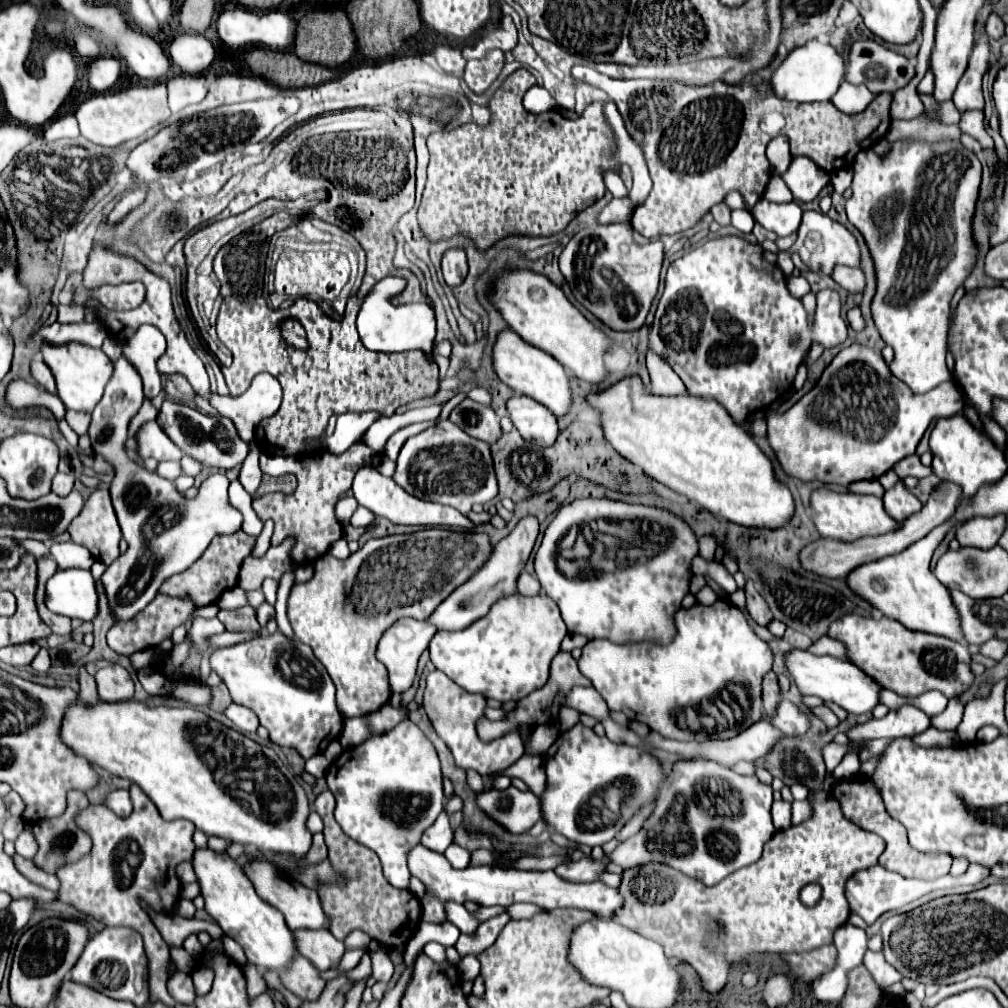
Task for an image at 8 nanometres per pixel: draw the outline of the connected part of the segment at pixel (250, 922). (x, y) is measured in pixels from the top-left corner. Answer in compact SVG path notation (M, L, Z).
M206 847L194 851L192 867L200 885L200 895L206 903L206 913L222 927L228 937L242 945L248 961L256 967L270 967L274 971L288 967L296 953L292 931L284 923L280 911L258 897L252 881L244 875L240 863L236 863L236 859L232 859L228 853L216 853Z

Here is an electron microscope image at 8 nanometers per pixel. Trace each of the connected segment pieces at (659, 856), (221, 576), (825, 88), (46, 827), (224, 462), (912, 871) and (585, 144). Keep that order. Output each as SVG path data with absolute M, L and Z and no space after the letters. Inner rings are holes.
M678 761L672 765L672 773L666 779L664 791L668 791L668 797L660 797L660 801L656 801L654 811L644 821L642 829L634 837L620 843L612 853L608 853L612 863L620 867L636 867L650 861L668 863L670 867L702 881L704 885L716 885L726 875L756 863L762 855L764 843L776 831L770 817L772 787L760 783L758 777L736 775L712 761ZM704 779L706 787L702 785ZM710 779L726 785L726 793L734 791L738 797L726 795L706 799L704 809L700 797L708 793L706 789ZM728 801L738 803L734 805Z
M236 531L232 535L216 535L208 545L208 549L202 553L202 557L196 559L196 563L192 563L192 567L188 567L184 573L176 573L168 577L162 583L160 593L190 595L196 605L212 605L222 591L232 589L238 583L242 561L252 553L254 543L256 543L256 537L250 537L244 531Z
M812 39L806 45L796 47L786 55L786 59L774 69L772 77L768 79L768 87L780 99L812 103L812 101L830 101L836 89L840 87L842 79L844 79L842 55L832 45Z
M72 789L72 791L68 791L68 809L66 809L66 813L62 817L58 817L58 819L44 819L42 823L36 823L32 827L32 831L34 831L36 839L38 839L38 845L40 845L40 849L38 849L36 857L34 857L34 863L38 867L44 867L44 871L48 871L48 873L56 873L56 869L54 869L56 865L60 867L60 865L64 865L68 861L76 861L76 859L80 859L80 855L88 853L90 839L74 823L76 811L80 811L84 807L88 807L86 795L82 791L74 791Z
M164 401L162 407L160 407L160 413L158 413L156 421L164 429L164 433L182 449L184 455L190 455L192 459L196 459L204 467L230 469L230 467L240 465L246 459L246 455L248 455L248 443L244 443L236 435L236 429L232 427L230 419L202 415L200 411L196 411L196 409L188 407L188 405L170 403L170 401L166 403Z
M860 773L854 775L852 779L836 779L836 783L832 785L832 797L840 803L840 809L842 809L846 819L850 819L852 823L856 823L858 827L862 827L866 831L872 831L872 833L880 835L886 841L886 849L878 857L878 863L884 869L900 873L906 879L922 879L922 881L938 879L938 877L942 877L950 871L952 857L948 853L920 853L908 843L904 825L888 815L888 811L882 803L880 791L870 779L864 779Z
M521 68L509 75L490 99L490 123L507 123L507 127L490 127L490 123L464 123L452 131L436 131L428 137L430 161L420 203L420 227L426 237L438 241L456 233L464 233L472 237L480 249L488 249L498 239L512 233L556 235L582 207L588 207L596 199L604 197L606 185L600 171L618 169L618 163L610 157L614 137L602 115L604 103L596 101L588 105L578 121L564 117L555 109L538 115L526 113L522 109L523 96L535 84L535 77Z

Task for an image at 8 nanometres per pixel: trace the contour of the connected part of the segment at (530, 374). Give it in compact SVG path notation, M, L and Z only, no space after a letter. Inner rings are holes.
M504 329L496 335L496 343L492 347L492 365L496 377L502 383L506 383L512 391L528 395L538 403L550 407L556 417L564 415L570 409L570 377L564 367L552 355L522 341L512 329Z

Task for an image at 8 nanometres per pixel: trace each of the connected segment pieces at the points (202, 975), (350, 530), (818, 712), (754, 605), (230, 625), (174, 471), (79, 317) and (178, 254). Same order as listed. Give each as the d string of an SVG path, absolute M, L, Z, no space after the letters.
M200 969L200 971L196 971L196 973L192 975L194 991L196 991L198 997L200 997L200 995L206 995L206 993L210 991L210 987L212 987L212 979L214 979L212 969Z
M374 523L366 525L366 527L344 527L344 539L346 541L358 541L366 531L370 531L374 527Z
M820 705L820 707L812 707L810 713L812 713L814 717L818 717L820 721L824 721L826 725L838 725L838 723L840 723L840 721L836 719L836 715L834 715L828 707L824 707L824 705Z
M750 579L746 581L744 591L746 591L746 609L748 609L748 613L752 615L752 619L758 625L766 627L766 623L772 619L772 613L768 611L768 605L766 605L764 597L756 591L756 587L754 587L754 583Z
M246 605L234 611L220 611L218 615L228 631L260 631L260 623L256 619L256 609Z
M162 461L162 463L158 463L156 473L162 475L164 479L174 481L174 479L180 475L180 465L178 465L178 463L172 463L172 461Z
M78 303L58 305L58 321L60 323L80 323L84 321L84 307Z
M182 239L182 241L178 241L178 243L176 243L176 245L170 249L170 253L166 255L166 263L168 263L168 265L174 265L174 267L180 267L180 269L184 269L182 245L184 245L184 239Z

